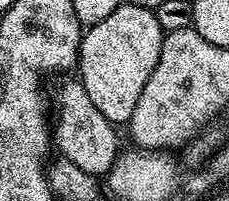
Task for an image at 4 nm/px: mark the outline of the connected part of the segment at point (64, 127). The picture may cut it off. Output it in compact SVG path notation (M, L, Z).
M79 79L68 81L56 93L56 113L54 109L54 145L59 156L70 159L74 167L93 175L107 175L116 161L116 154L121 152L122 144L116 138L117 126L90 103L84 84Z

